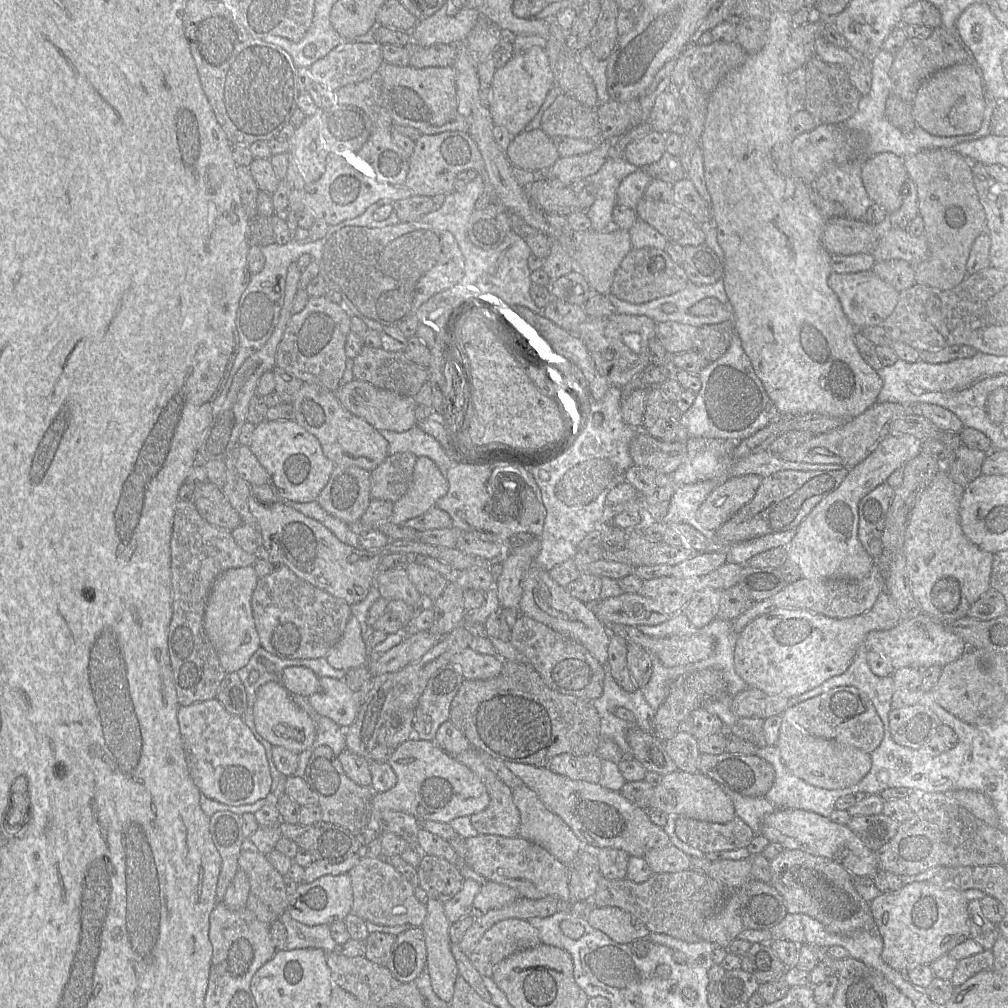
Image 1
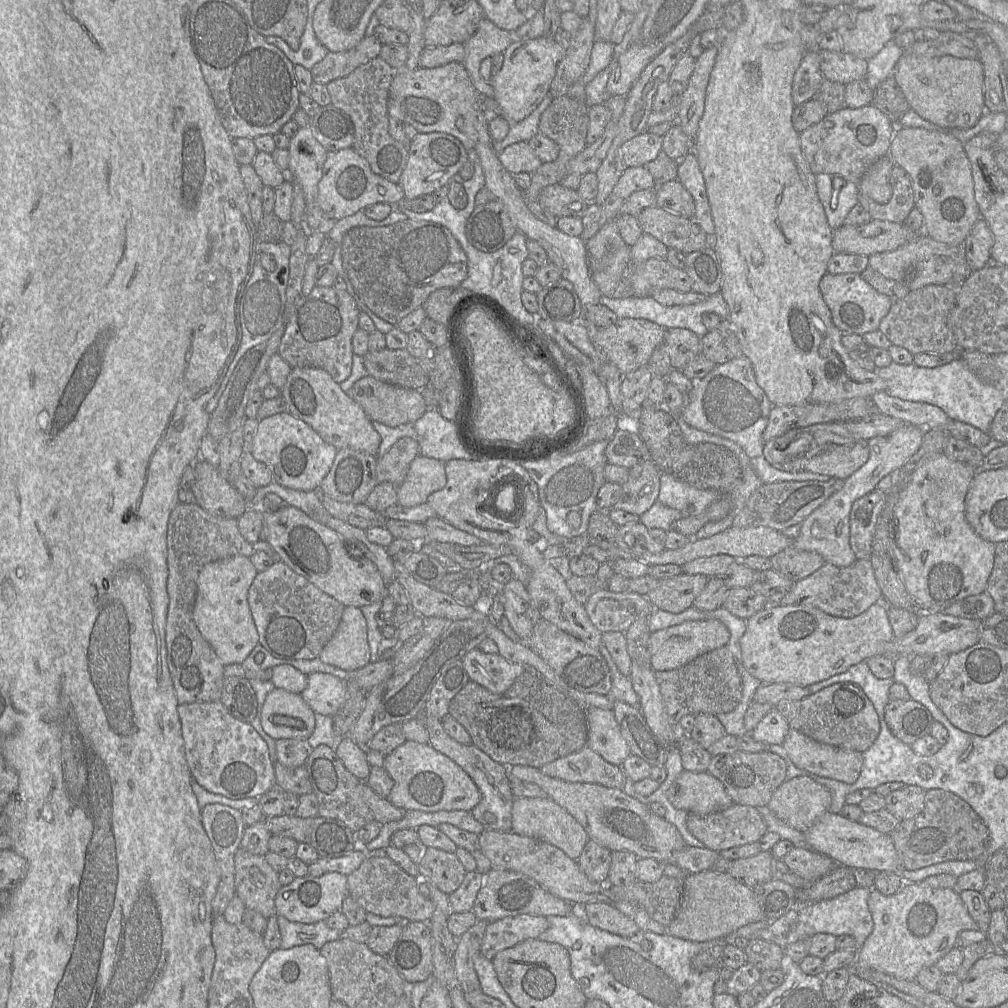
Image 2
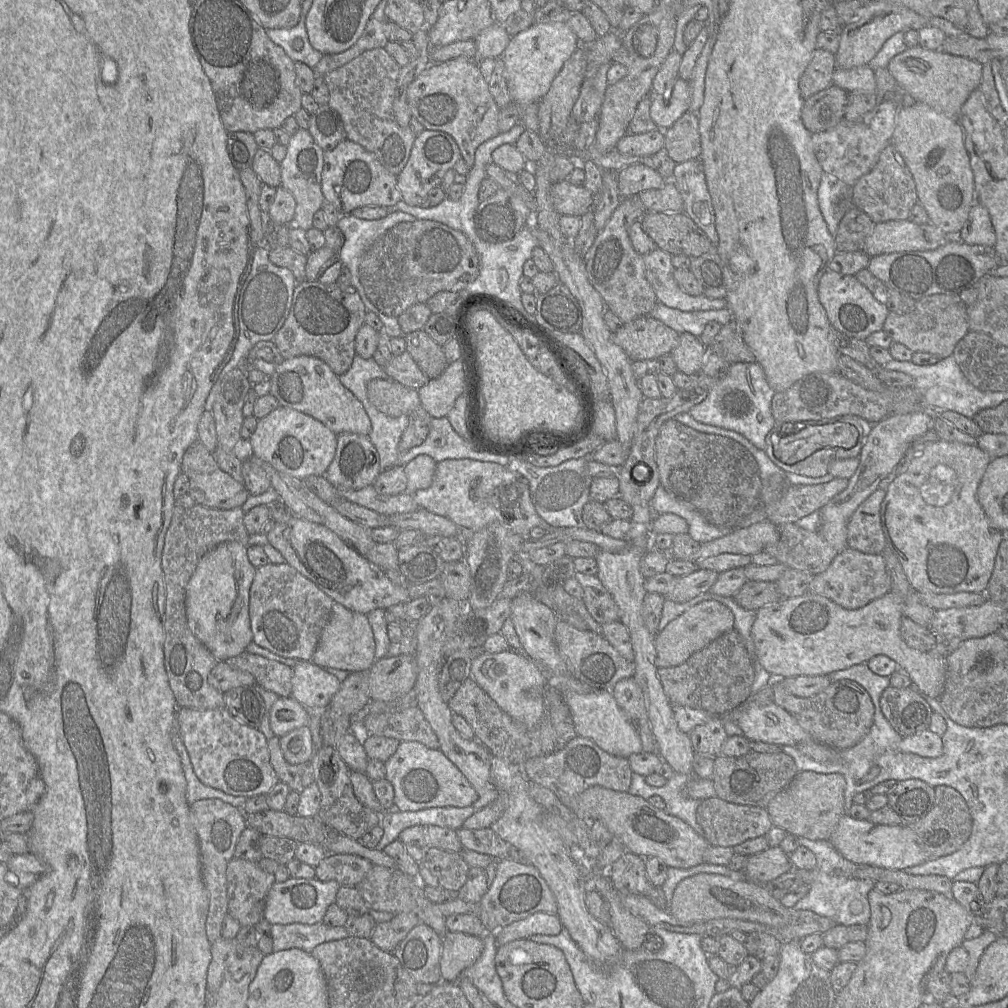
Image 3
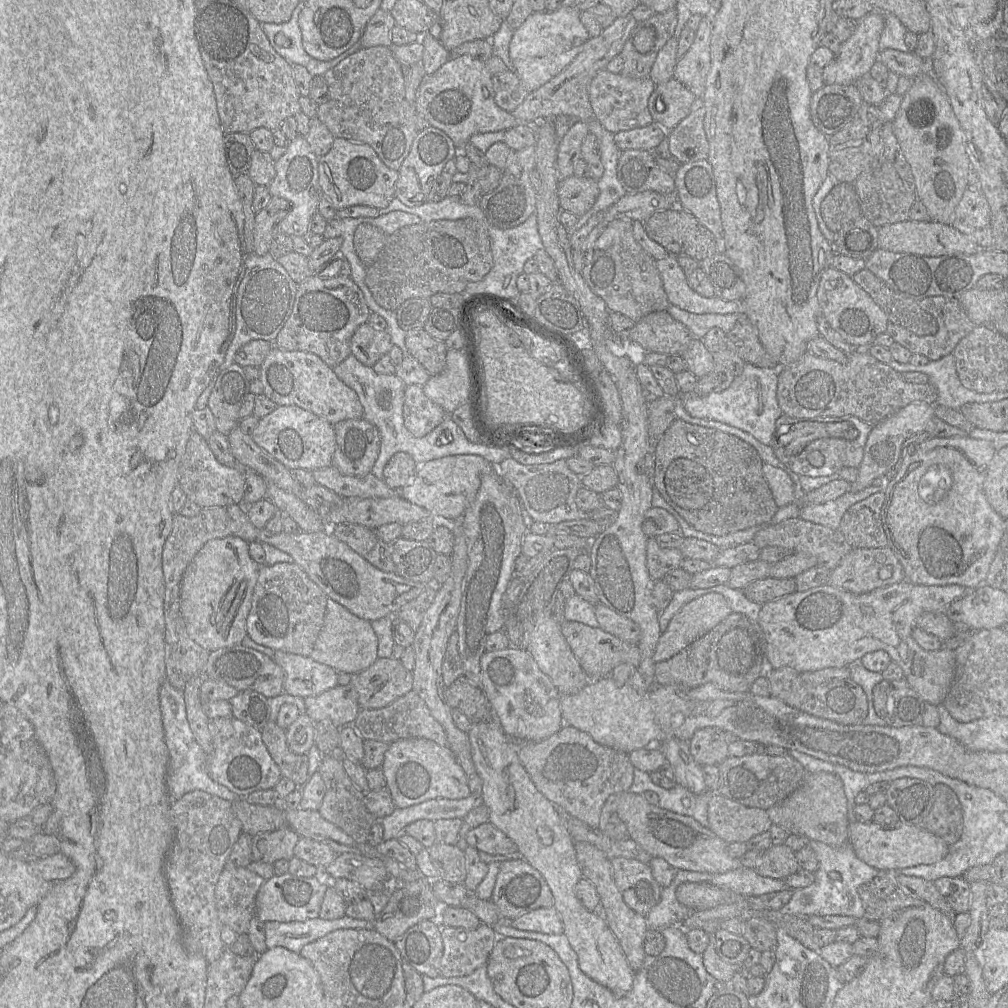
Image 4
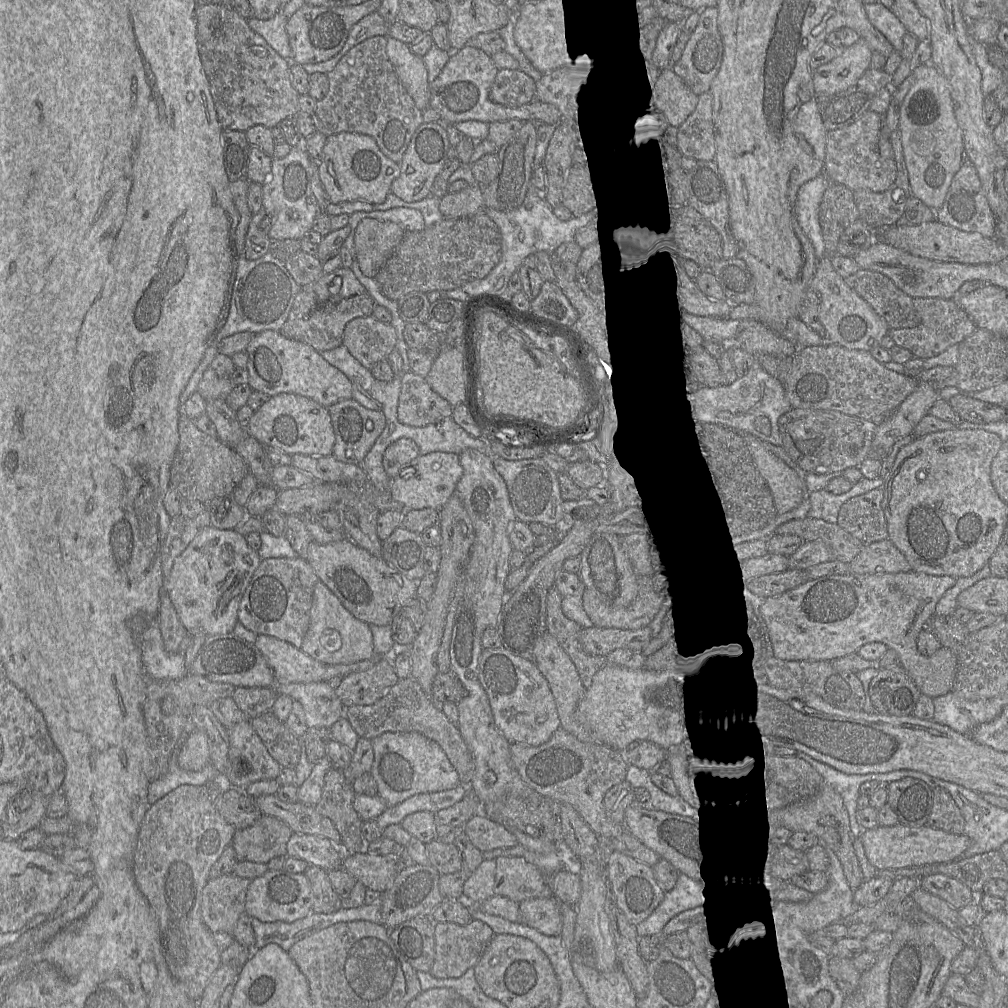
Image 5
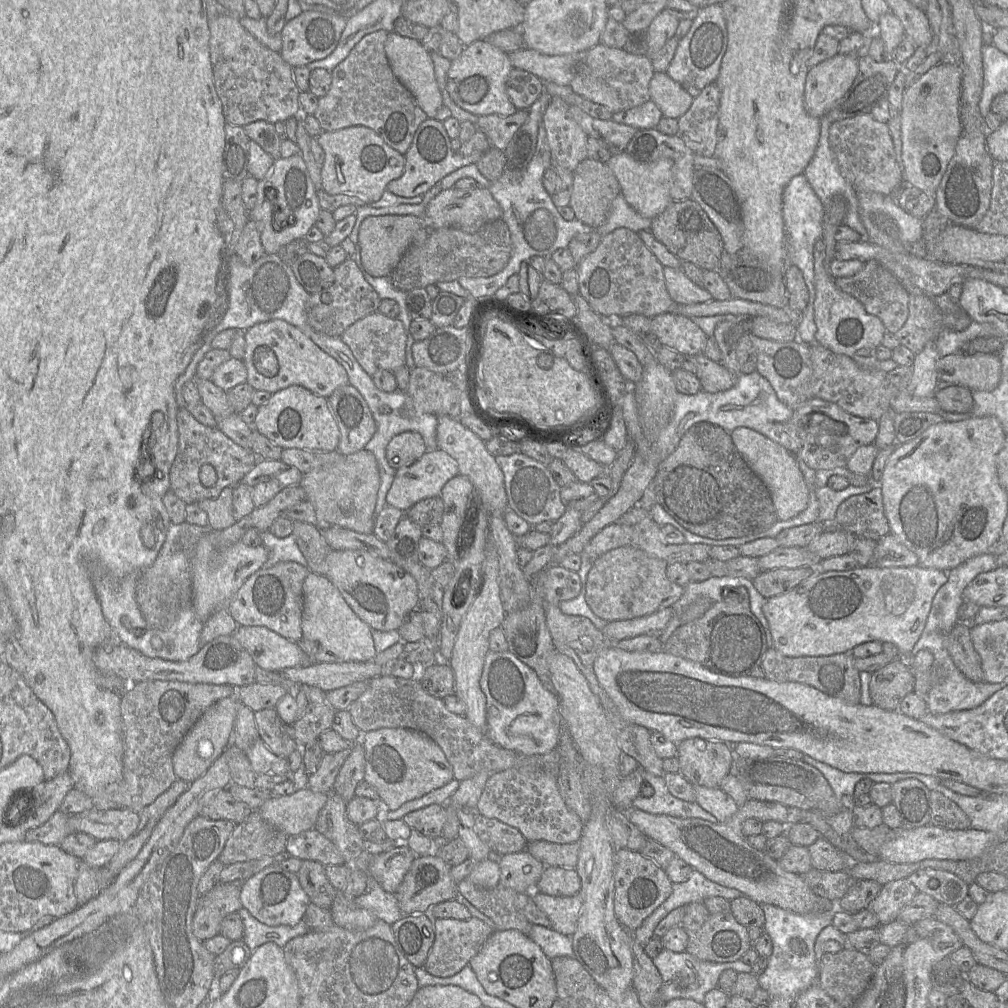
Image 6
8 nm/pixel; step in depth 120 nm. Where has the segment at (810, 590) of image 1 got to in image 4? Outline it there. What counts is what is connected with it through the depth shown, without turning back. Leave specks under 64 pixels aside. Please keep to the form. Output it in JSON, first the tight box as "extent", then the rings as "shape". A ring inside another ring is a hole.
{"extent":[827,546,906,595],"shape":[[[886,546],[882,548],[853,548],[842,558],[838,566],[831,571],[827,584],[859,595],[903,580],[906,580],[903,567],[893,550]],[[886,567],[892,567],[892,574],[887,579],[881,579],[879,571],[881,568]]]}

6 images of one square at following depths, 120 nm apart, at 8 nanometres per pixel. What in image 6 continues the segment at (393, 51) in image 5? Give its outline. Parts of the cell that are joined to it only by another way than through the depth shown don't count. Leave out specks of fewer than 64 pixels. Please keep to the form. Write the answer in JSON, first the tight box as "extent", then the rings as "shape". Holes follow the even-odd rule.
{"extent":[384,31,444,118],"shape":[[[393,31],[388,34],[384,47],[394,75],[414,96],[428,118],[435,118],[438,110],[444,104],[435,78],[431,53],[423,47],[421,42],[401,36]]]}

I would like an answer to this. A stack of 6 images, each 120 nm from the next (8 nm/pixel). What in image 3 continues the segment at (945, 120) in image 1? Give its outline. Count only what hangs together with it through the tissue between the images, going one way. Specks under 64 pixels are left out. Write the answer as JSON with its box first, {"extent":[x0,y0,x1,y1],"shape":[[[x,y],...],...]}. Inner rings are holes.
{"extent":[887,46,982,120],"shape":[[[920,46],[907,48],[894,56],[887,66],[896,82],[915,102],[924,103],[933,109],[958,120],[961,108],[975,89],[979,88],[982,64],[941,50],[928,50]]]}

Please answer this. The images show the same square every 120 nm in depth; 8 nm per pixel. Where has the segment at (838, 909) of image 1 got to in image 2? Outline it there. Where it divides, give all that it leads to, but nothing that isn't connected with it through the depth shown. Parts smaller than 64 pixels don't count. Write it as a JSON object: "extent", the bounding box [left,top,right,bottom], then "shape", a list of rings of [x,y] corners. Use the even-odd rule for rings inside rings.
{"extent":[782,847,843,886],"shape":[[[793,847],[782,860],[791,871],[806,881],[806,886],[827,875],[837,866],[843,866],[837,865],[829,856],[802,847]]]}

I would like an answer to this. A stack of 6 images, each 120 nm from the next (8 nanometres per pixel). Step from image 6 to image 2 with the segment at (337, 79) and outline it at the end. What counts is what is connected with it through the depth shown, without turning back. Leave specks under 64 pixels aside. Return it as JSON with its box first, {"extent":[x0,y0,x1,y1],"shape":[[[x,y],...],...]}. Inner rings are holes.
{"extent":[326,56,408,184],"shape":[[[378,56],[360,65],[347,76],[329,82],[326,87],[331,104],[348,114],[353,123],[352,148],[368,162],[375,174],[398,184],[408,161],[408,147],[392,138],[388,131],[389,87],[395,72]]]}

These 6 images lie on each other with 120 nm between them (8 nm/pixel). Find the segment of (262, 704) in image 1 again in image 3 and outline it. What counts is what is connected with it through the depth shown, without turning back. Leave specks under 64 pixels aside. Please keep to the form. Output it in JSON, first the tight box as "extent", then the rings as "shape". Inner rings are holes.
{"extent":[270,697,310,737],"shape":[[[279,697],[270,710],[270,727],[275,736],[282,737],[290,731],[308,726],[310,717],[304,706],[293,697]]]}

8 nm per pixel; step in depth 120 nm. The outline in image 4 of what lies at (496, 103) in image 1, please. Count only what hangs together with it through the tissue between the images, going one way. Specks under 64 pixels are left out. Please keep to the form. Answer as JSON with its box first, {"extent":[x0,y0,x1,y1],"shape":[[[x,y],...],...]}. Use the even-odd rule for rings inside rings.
{"extent":[509,6,590,92],"shape":[[[574,6],[556,11],[532,12],[524,23],[514,31],[509,46],[513,71],[525,88],[532,92],[561,73],[576,58],[584,44],[590,39],[580,19],[581,12]]]}

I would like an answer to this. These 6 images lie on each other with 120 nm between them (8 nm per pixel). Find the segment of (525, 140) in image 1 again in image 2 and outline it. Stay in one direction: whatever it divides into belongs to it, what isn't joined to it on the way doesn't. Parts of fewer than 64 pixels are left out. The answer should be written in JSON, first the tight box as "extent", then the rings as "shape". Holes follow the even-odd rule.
{"extent":[498,141,543,175],"shape":[[[526,141],[516,142],[505,147],[498,154],[498,158],[512,175],[523,172],[532,174],[543,164]]]}

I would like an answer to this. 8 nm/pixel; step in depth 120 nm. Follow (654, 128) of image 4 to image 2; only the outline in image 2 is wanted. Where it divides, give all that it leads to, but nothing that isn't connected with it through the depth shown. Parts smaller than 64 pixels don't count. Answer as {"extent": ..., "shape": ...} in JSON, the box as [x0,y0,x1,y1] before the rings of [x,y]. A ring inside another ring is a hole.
{"extent":[621,132,663,167],"shape":[[[642,132],[625,142],[621,147],[621,158],[626,167],[645,166],[656,159],[662,150],[663,136]]]}

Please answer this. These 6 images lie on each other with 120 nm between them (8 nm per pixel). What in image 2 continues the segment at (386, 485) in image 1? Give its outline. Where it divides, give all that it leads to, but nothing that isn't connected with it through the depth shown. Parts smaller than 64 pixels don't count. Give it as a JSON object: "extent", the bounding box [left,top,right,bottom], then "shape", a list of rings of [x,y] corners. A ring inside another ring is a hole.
{"extent":[377,437,419,487],"shape":[[[411,437],[397,440],[391,448],[377,458],[377,483],[389,482],[399,487],[413,459],[419,455],[419,444]]]}

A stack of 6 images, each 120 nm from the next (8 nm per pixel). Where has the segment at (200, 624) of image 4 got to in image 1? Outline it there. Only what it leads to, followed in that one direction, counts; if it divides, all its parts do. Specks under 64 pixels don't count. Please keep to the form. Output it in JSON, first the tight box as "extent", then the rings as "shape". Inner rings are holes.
{"extent":[204,566,260,673],"shape":[[[254,566],[229,569],[212,584],[204,613],[204,630],[226,673],[237,672],[260,648],[260,638],[253,618],[251,598],[258,582]]]}

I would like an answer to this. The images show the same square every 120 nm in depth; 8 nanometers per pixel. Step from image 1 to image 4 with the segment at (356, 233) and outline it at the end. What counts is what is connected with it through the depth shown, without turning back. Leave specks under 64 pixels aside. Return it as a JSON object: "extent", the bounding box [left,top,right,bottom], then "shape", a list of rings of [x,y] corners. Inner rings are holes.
{"extent":[365,218,493,311],"shape":[[[464,218],[459,220],[436,220],[431,222],[421,222],[419,224],[413,224],[403,226],[396,230],[391,235],[387,236],[386,243],[383,249],[380,251],[375,261],[366,268],[365,271],[365,283],[369,288],[373,299],[382,308],[390,311],[396,311],[400,305],[411,298],[430,298],[437,293],[462,293],[469,284],[481,281],[491,270],[493,266],[493,255],[491,250],[491,239],[488,234],[487,221],[478,221],[472,218]]]}

